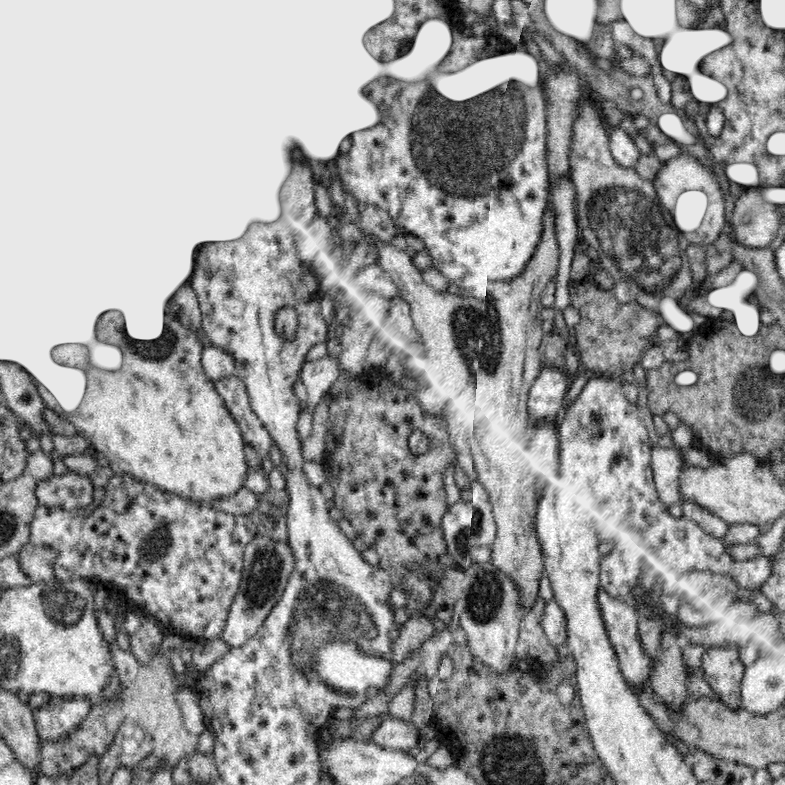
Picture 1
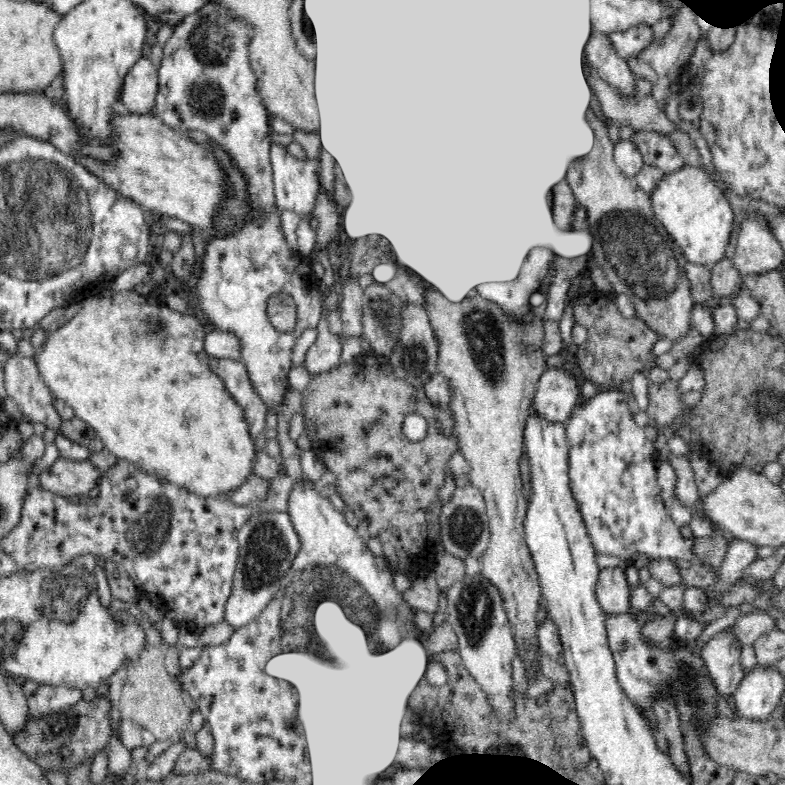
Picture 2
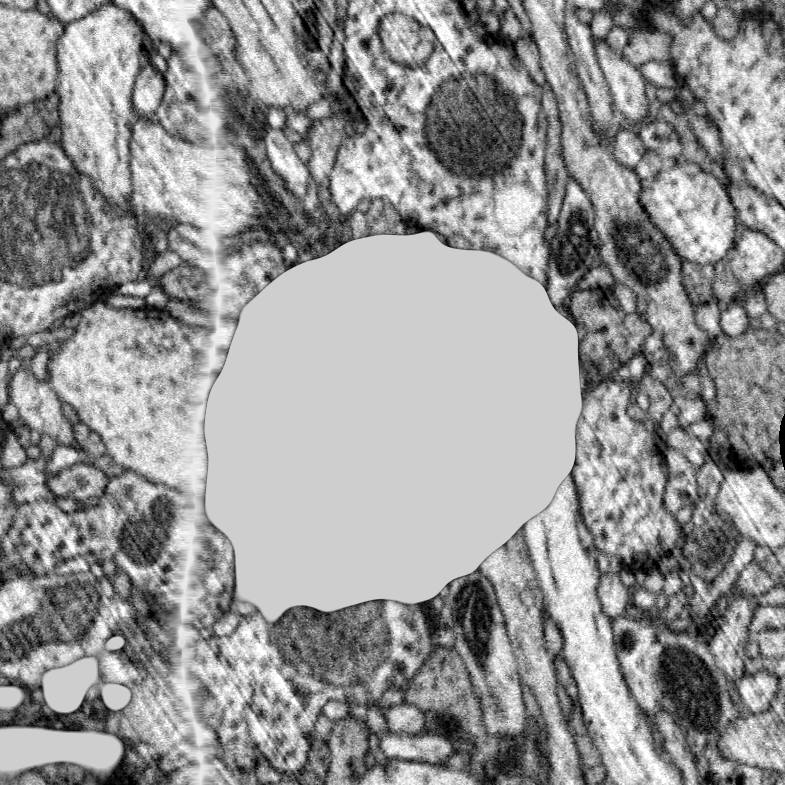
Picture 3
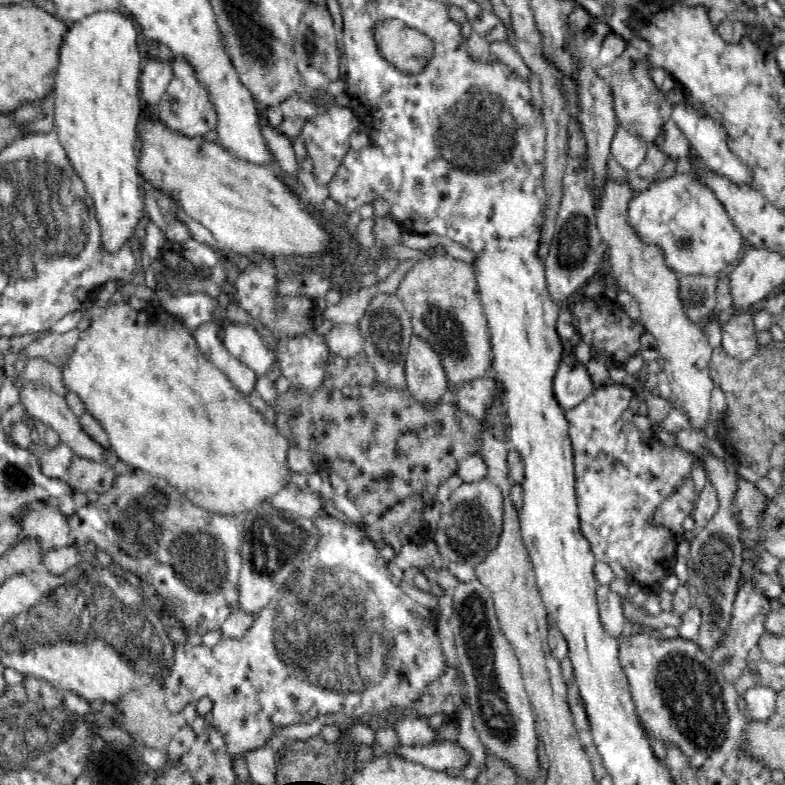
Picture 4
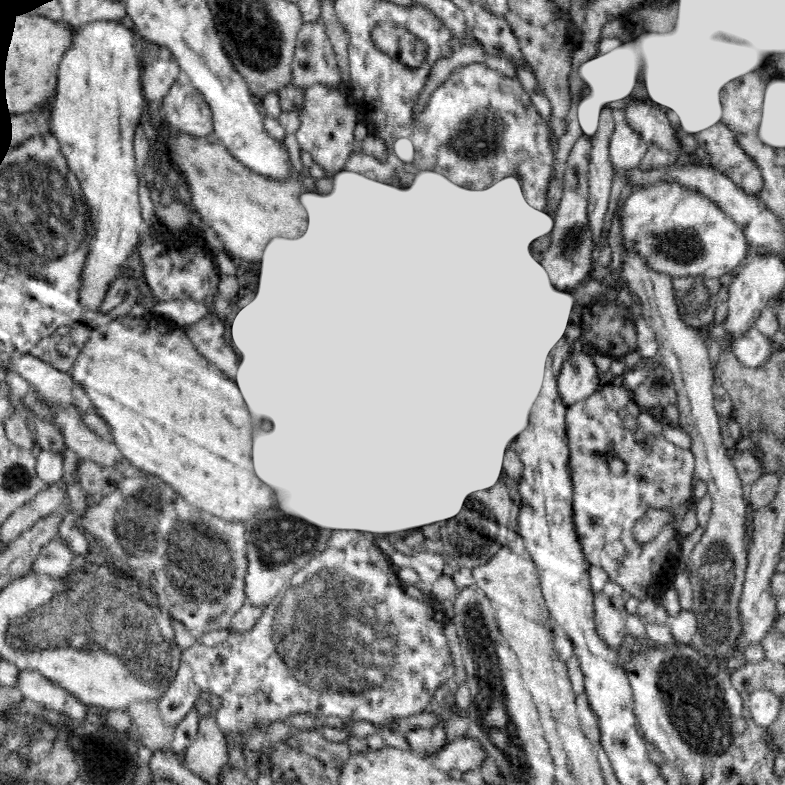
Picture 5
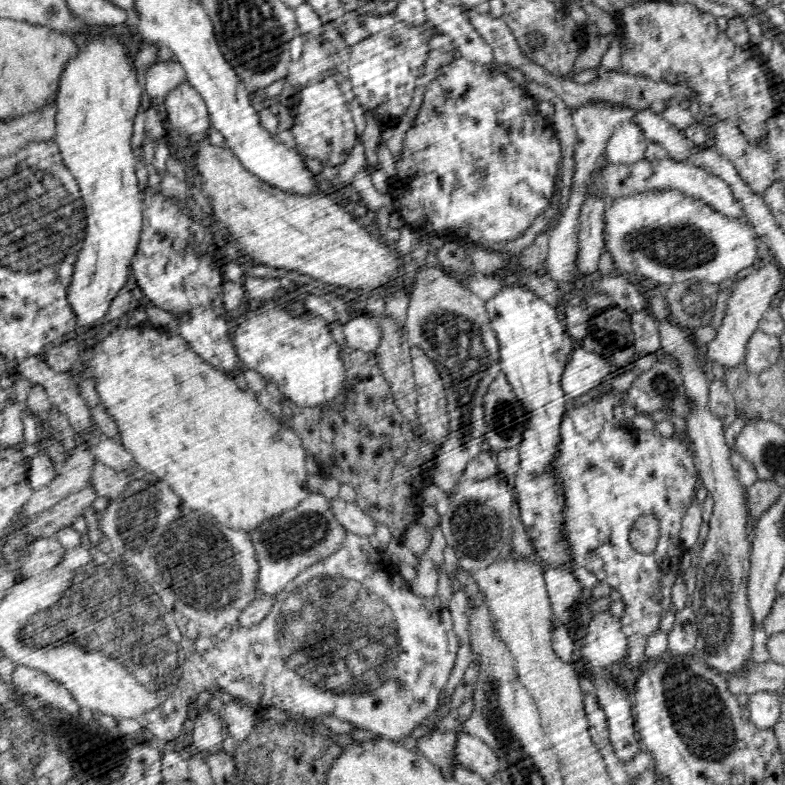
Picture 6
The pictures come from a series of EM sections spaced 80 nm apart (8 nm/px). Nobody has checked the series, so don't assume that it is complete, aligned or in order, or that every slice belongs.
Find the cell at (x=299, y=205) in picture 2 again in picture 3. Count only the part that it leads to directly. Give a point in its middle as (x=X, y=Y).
(x=284, y=160)

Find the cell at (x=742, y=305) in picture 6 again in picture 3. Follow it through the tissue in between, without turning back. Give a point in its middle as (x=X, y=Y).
(x=757, y=257)

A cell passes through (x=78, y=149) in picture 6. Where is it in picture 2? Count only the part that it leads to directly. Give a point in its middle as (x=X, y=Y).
(x=105, y=36)

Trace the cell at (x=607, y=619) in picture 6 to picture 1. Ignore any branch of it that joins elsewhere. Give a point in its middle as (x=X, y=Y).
(x=619, y=574)

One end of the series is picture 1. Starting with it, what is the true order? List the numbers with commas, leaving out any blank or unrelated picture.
1, 2, 3, 4, 5, 6

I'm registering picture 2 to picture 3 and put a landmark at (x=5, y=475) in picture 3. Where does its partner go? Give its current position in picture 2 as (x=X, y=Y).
(x=5, y=469)

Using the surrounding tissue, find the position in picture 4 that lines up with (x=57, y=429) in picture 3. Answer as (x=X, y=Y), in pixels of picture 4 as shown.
(x=57, y=423)

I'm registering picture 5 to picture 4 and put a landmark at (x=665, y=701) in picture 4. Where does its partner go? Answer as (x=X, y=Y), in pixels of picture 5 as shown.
(x=665, y=701)

